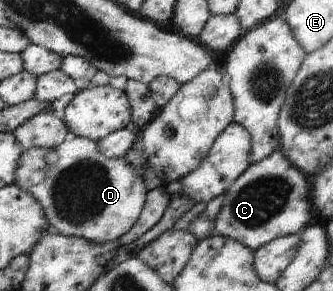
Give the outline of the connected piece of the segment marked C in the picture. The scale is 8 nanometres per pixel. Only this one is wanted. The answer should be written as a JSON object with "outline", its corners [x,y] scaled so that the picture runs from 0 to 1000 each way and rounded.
{"outline":[[[838,515],[817,522],[793,550],[751,564],[739,588],[709,622],[697,625],[670,674],[667,711],[655,746],[640,763],[640,784],[655,808],[709,825],[763,866],[829,818],[901,801],[946,753],[949,735],[931,680],[925,608],[895,588]]]}

